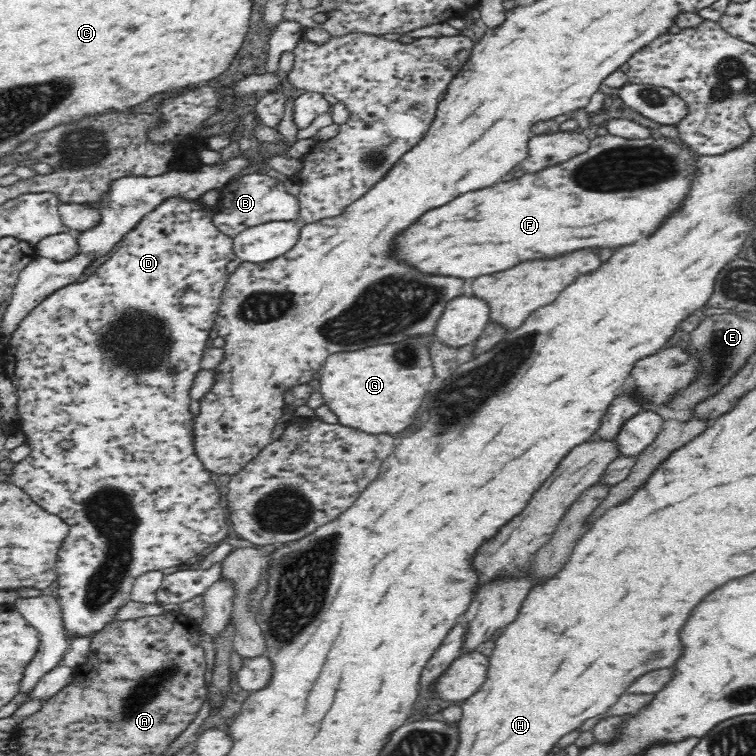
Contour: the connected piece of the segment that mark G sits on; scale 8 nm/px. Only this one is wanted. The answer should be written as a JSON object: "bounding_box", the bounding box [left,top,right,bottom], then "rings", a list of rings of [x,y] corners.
{"bounding_box":[320,334,436,434],"rings":[[[434,334],[410,338],[404,342],[394,343],[394,346],[370,348],[360,352],[340,352],[327,358],[328,362],[322,368],[320,376],[320,394],[324,404],[336,414],[338,424],[370,434],[400,434],[404,428],[412,426],[416,420],[416,412],[422,406],[426,392],[430,390],[430,382],[434,378],[432,360],[428,352],[428,344],[436,340]]]}

